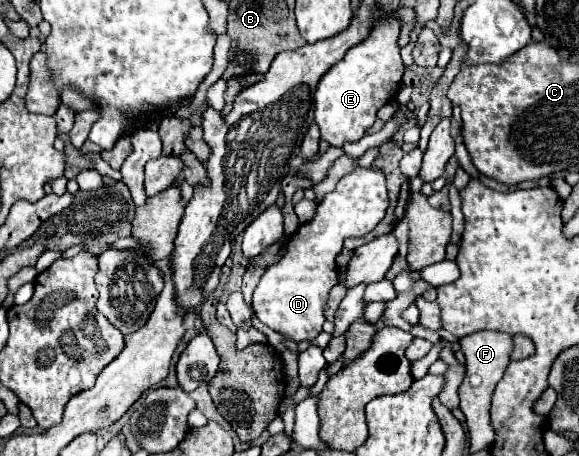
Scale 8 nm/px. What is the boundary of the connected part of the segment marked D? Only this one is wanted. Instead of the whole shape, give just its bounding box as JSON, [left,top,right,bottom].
[253,167,388,343]

